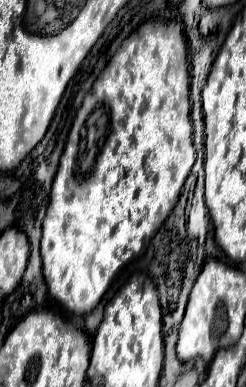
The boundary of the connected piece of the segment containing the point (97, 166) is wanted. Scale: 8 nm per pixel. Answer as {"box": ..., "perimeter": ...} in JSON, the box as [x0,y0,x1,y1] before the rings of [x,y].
{"box":[41,22,195,314],"perimeter":[[[145,22],[141,24],[123,44],[121,48],[115,52],[115,56],[109,60],[109,64],[105,66],[105,70],[99,74],[99,78],[95,80],[91,92],[85,96],[65,150],[63,150],[63,158],[59,164],[59,170],[55,174],[53,180],[53,188],[51,188],[51,200],[49,200],[49,208],[47,208],[47,216],[43,220],[43,238],[41,238],[41,260],[43,260],[43,276],[45,276],[45,284],[49,288],[49,294],[71,314],[87,314],[91,312],[103,298],[103,294],[107,292],[111,280],[115,278],[115,274],[119,272],[119,268],[123,264],[127,264],[133,256],[137,256],[145,244],[153,238],[153,234],[161,228],[161,224],[167,220],[167,216],[171,214],[173,206],[179,200],[181,188],[185,184],[185,178],[189,176],[193,162],[195,162],[195,148],[193,148],[193,124],[189,118],[191,112],[191,104],[189,104],[189,70],[187,70],[189,62],[187,62],[187,44],[185,44],[185,36],[183,30],[177,22]]]}

